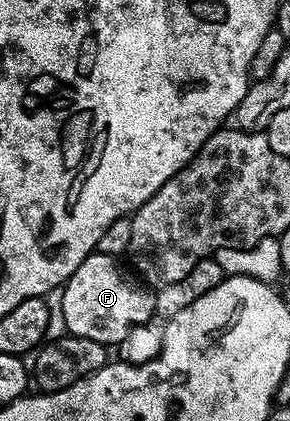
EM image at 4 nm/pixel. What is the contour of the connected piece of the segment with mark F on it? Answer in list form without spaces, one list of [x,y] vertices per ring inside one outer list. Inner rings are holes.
[[[95,250],[79,262],[75,274],[65,281],[60,293],[63,298],[63,322],[68,335],[117,346],[127,338],[131,329],[148,325],[152,321],[149,319],[154,319],[156,291],[138,282],[132,275],[124,276],[117,264],[114,257]]]

